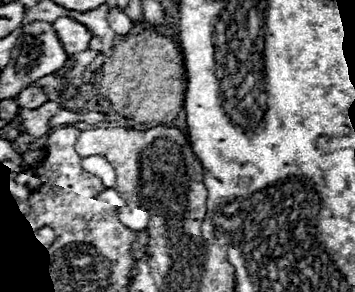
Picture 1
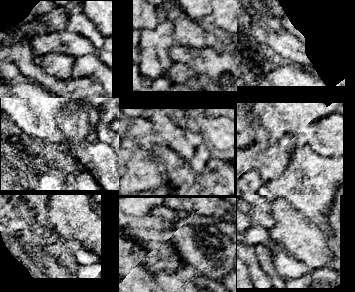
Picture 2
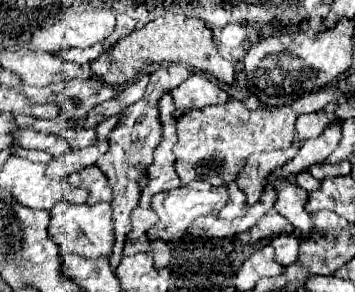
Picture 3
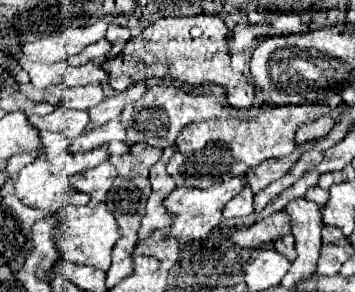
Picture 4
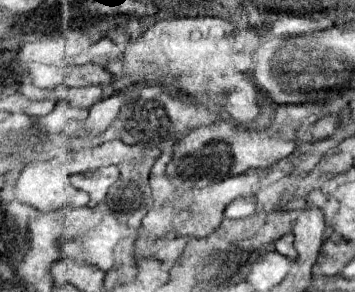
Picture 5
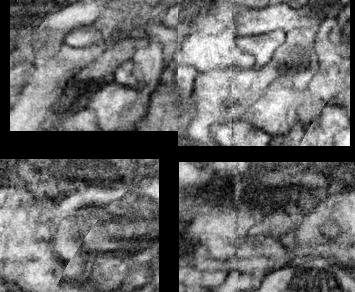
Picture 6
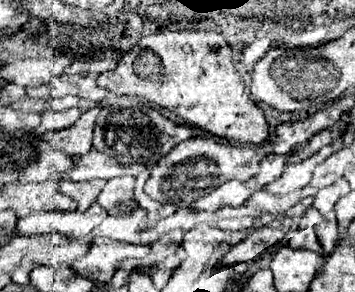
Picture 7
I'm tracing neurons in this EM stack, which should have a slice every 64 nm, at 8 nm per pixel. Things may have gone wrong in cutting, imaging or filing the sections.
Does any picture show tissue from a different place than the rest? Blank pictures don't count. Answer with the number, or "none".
1

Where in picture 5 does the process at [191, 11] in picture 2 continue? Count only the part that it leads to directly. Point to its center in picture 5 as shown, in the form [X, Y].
[285, 246]

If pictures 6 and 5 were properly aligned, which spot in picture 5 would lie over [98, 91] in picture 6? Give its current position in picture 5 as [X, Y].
[260, 263]

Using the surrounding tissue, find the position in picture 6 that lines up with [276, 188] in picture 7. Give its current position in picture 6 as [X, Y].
[127, 5]

